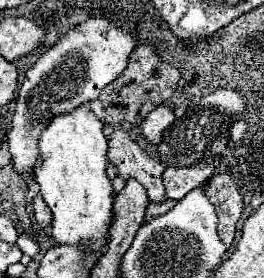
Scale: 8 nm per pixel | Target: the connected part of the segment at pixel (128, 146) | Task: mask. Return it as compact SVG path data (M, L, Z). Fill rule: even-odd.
M115 127L109 135L107 161L116 165L117 175L124 181L129 178L137 179L147 189L147 195L153 203L165 201L165 187L161 181L165 165L151 159L121 127Z

